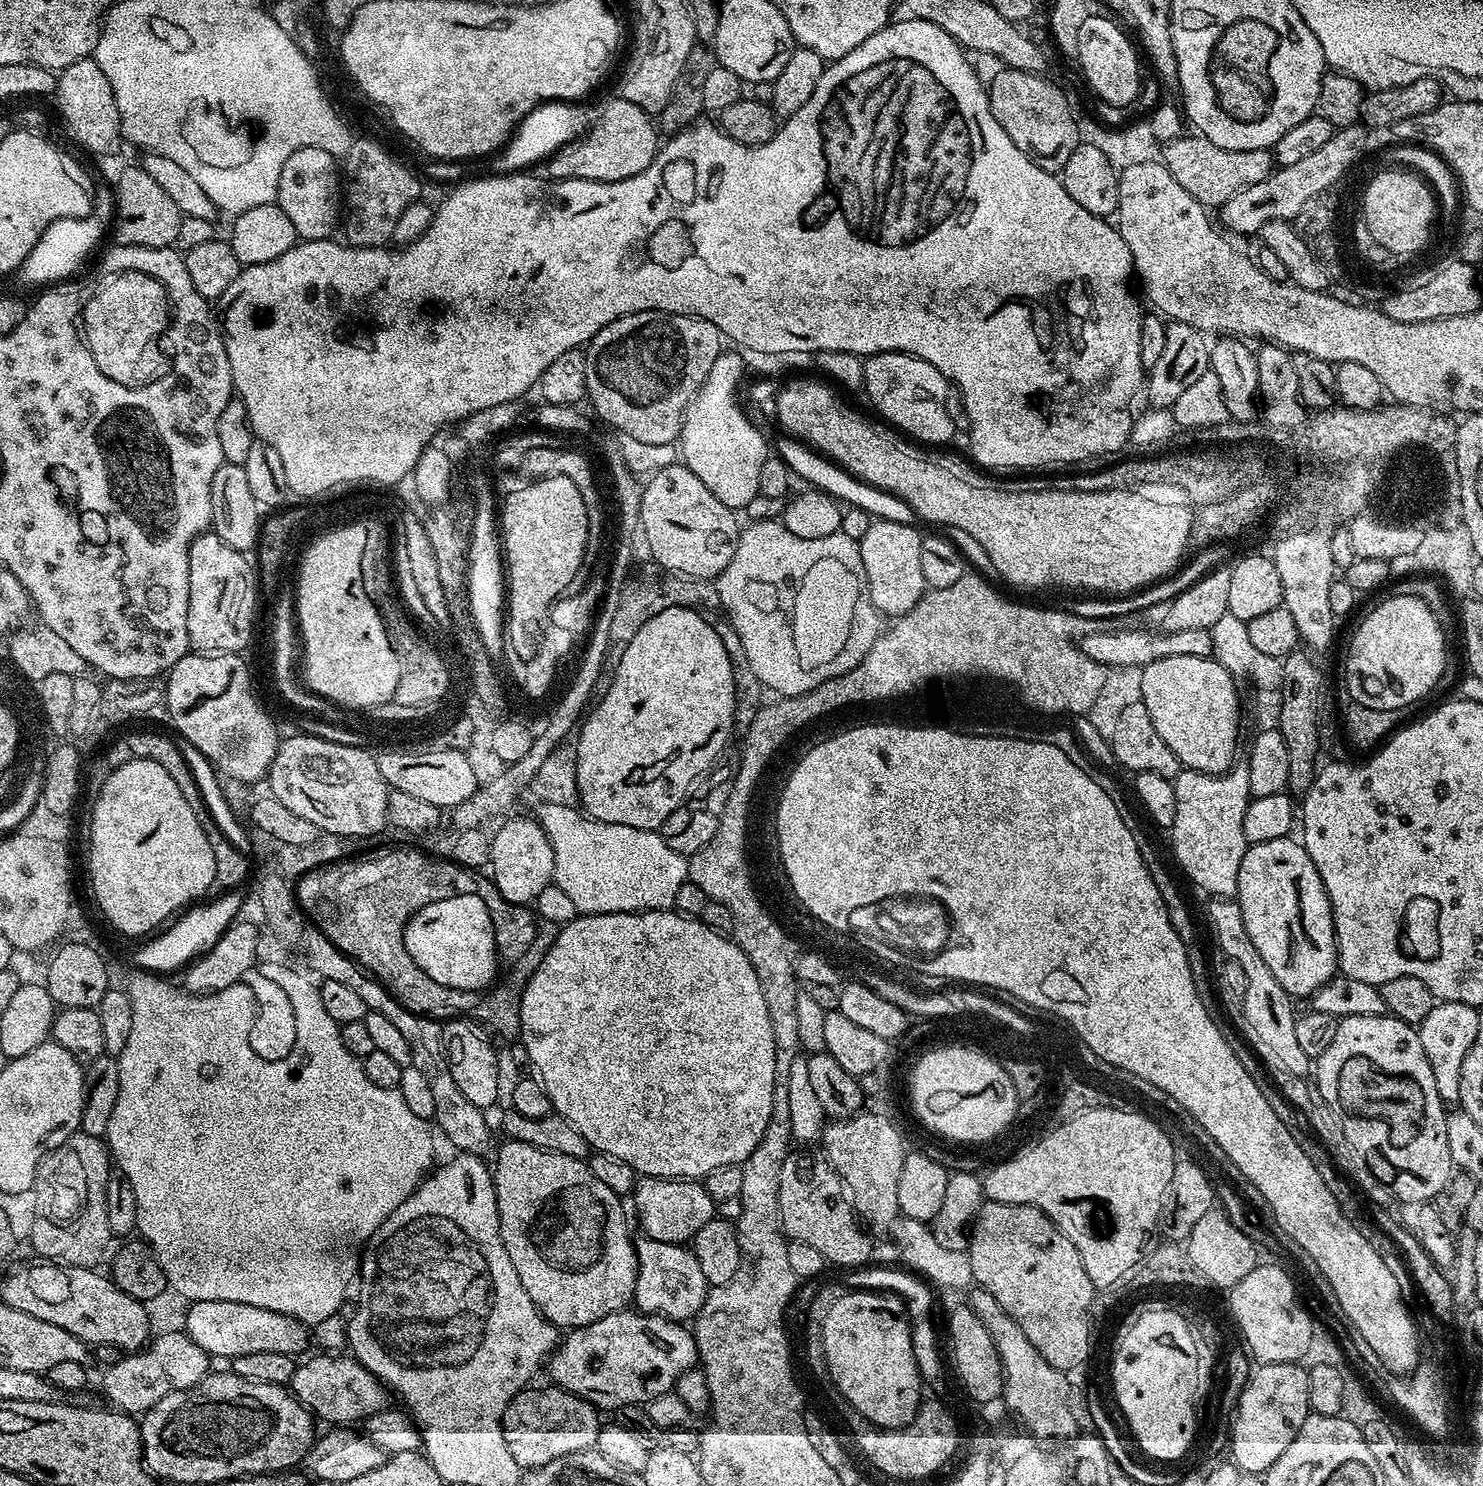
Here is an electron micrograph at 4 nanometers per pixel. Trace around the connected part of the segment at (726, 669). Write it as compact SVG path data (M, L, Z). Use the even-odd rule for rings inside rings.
M666 609L645 622L645 625L634 634L634 638L630 639L629 644L619 653L620 661L612 672L612 681L609 682L604 697L600 701L597 699L587 715L583 717L578 728L580 737L576 740L576 748L574 747L578 804L591 819L600 820L603 824L634 826L638 830L647 832L657 831L664 824L664 820L670 818L670 814L674 814L674 810L681 808L685 803L684 792L691 790L692 783L715 762L716 755L723 750L724 743L732 732L732 719L736 716L736 676L732 673L732 660L728 657L728 648L724 645L723 638L715 631L717 629L704 621L694 610Z

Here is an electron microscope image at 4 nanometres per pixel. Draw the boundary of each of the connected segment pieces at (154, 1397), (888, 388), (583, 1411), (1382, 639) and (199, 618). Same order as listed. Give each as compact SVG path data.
M185 1331L162 1333L147 1346L121 1355L119 1362L107 1365L104 1371L104 1396L113 1409L129 1414L143 1414L154 1407L166 1394L181 1392L203 1382L209 1375L210 1357L198 1342L194 1342Z
M879 352L877 356L869 356L864 360L864 386L863 395L868 395L868 400L885 416L893 429L907 434L913 441L924 446L944 444L954 436L949 412L946 410L946 396L949 382L930 362L905 352Z
M531 1388L520 1392L508 1403L502 1421L508 1455L514 1458L517 1466L531 1470L554 1458L595 1445L602 1420L596 1417L598 1412L593 1405L572 1392L543 1392L540 1388Z
M1395 594L1389 600L1381 602L1377 608L1372 608L1364 616L1364 621L1356 628L1356 633L1352 636L1352 641L1348 644L1348 661L1344 664L1344 680L1348 683L1346 689L1347 695L1352 696L1358 702L1362 702L1362 706L1370 706L1374 710L1394 710L1395 708L1402 708L1405 710L1411 709L1411 704L1416 704L1440 679L1444 676L1444 663L1448 660L1448 648L1444 645L1444 632L1440 629L1440 624L1436 621L1436 616L1433 609L1425 602L1419 600L1414 596L1406 596L1403 594Z
M209 530L192 544L190 554L190 606L188 647L198 656L231 656L252 644L256 615L260 612L262 589L257 569L245 553L226 546Z

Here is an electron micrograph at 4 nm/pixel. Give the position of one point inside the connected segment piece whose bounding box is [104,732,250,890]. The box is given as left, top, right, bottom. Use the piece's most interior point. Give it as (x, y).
(231, 866)

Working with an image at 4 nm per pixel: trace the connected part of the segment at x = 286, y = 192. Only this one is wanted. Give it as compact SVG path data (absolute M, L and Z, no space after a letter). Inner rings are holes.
M321 148L294 150L294 154L286 158L286 166L282 166L275 203L280 205L286 218L294 222L301 241L329 239L342 220L342 172L337 157Z

